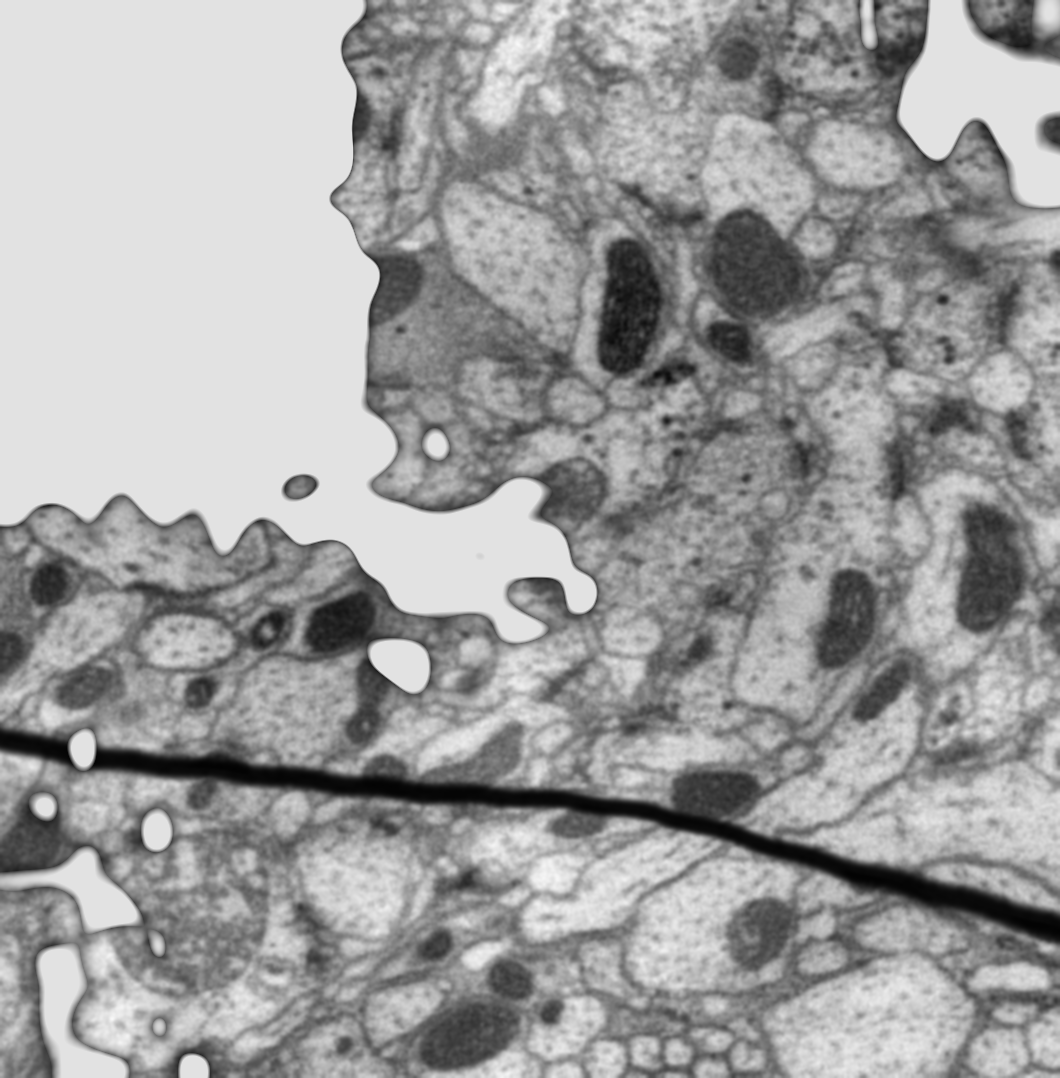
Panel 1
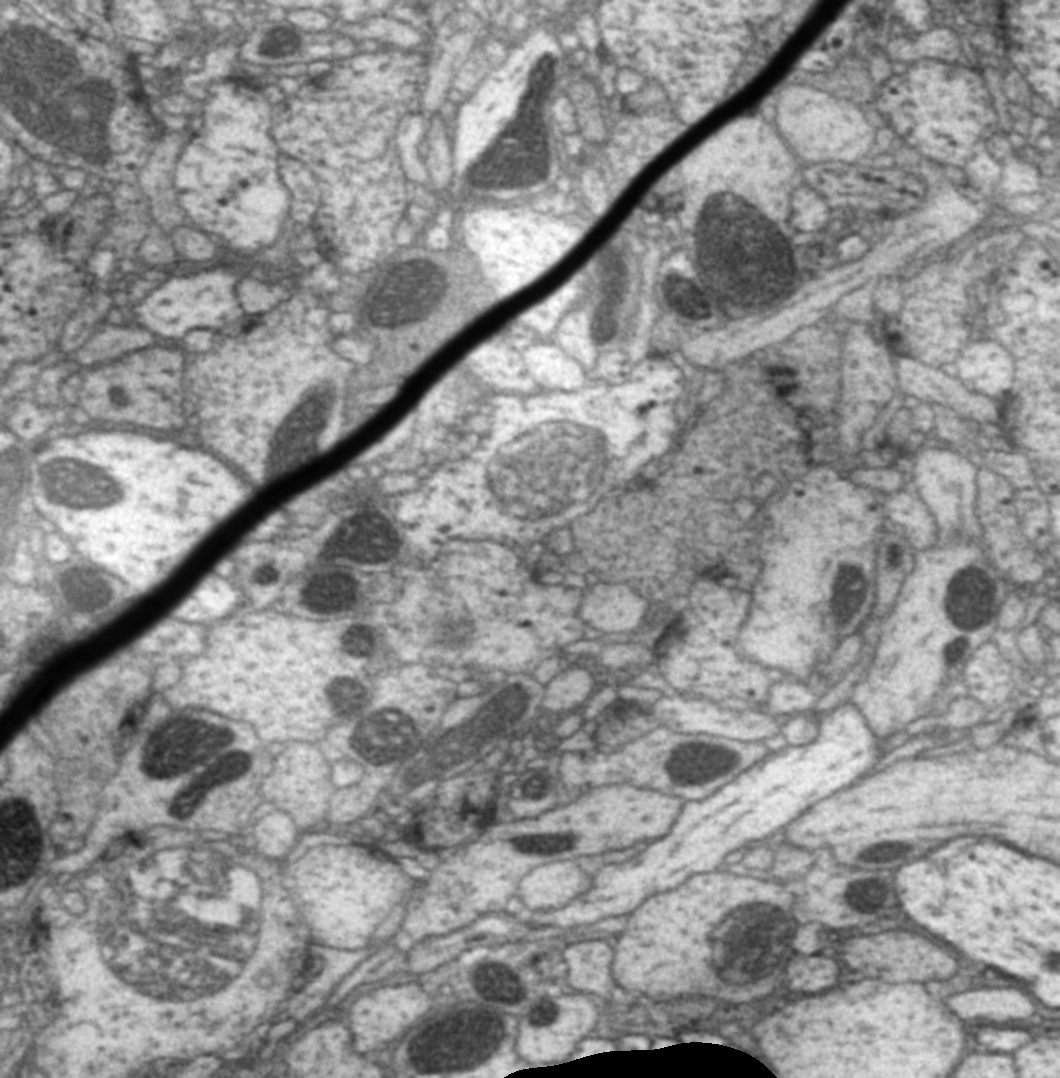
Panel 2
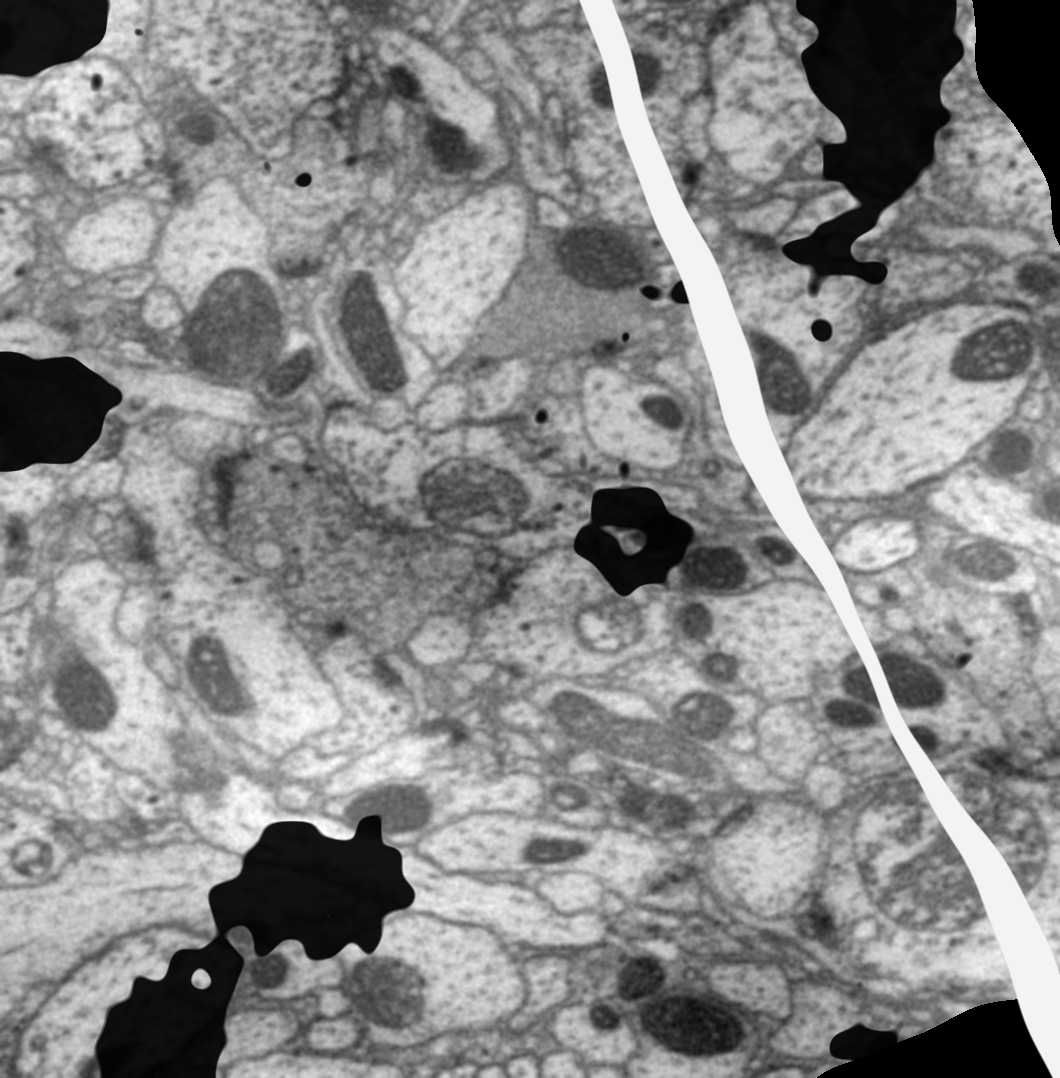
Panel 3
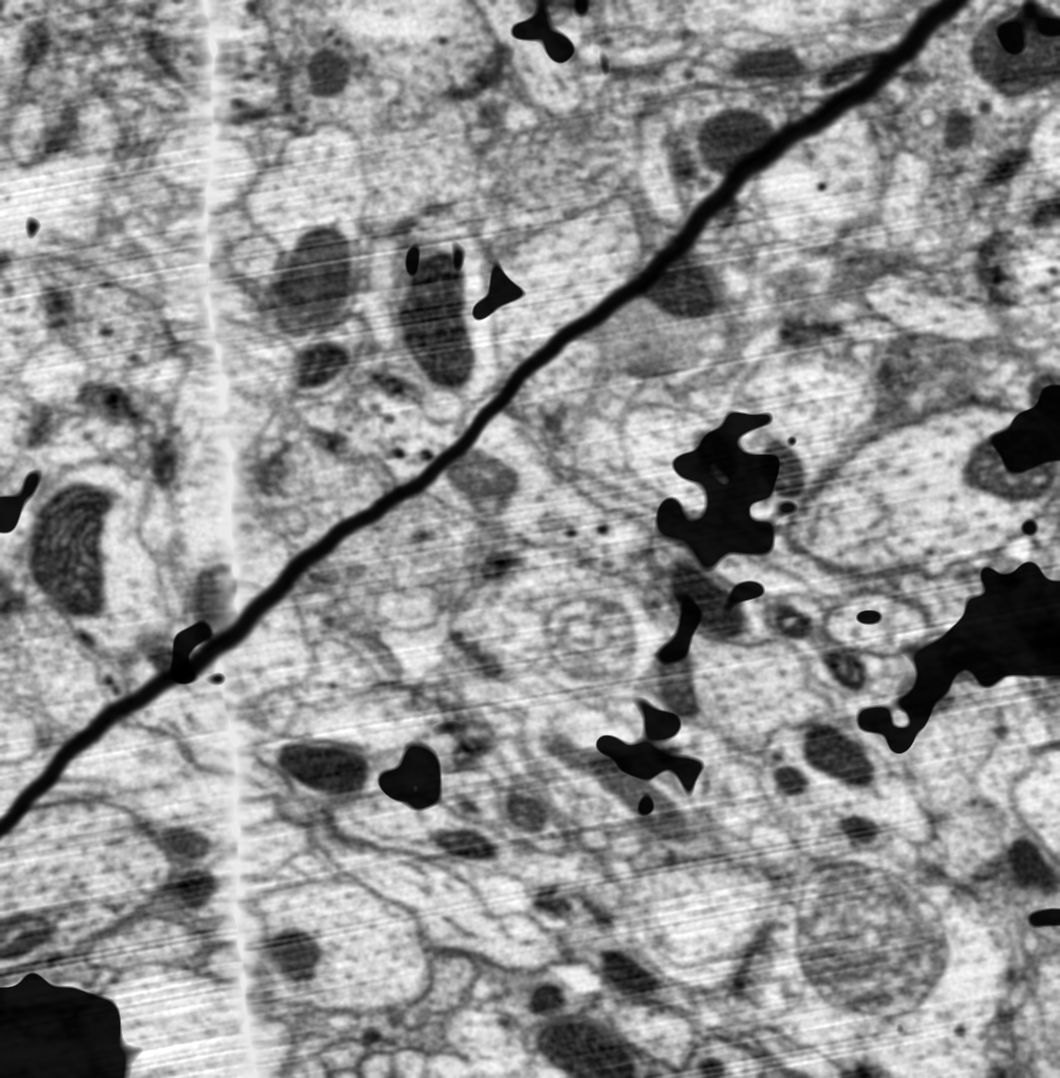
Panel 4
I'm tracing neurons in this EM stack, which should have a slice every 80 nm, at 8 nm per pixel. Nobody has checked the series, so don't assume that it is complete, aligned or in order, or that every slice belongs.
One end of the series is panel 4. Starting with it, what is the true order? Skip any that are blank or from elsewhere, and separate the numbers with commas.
4, 1, 3, 2

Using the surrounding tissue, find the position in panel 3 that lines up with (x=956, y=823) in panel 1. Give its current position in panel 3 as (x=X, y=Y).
(x=150, y=890)

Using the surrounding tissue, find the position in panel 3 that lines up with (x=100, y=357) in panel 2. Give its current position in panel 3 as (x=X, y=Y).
(x=935, y=240)

